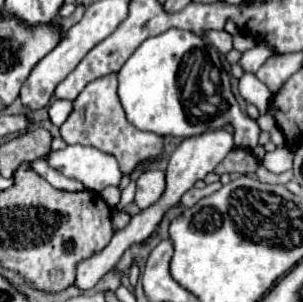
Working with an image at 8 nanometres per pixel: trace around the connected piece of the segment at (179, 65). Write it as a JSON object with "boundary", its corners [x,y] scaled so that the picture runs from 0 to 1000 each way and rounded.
{"boundary":[[[564,93],[485,126],[386,238],[386,265],[386,311],[419,397],[459,430],[518,450],[624,457],[683,430],[769,417],[789,490],[828,497],[848,483],[861,424],[789,364],[749,245],[729,232],[723,172],[637,106]]]}

